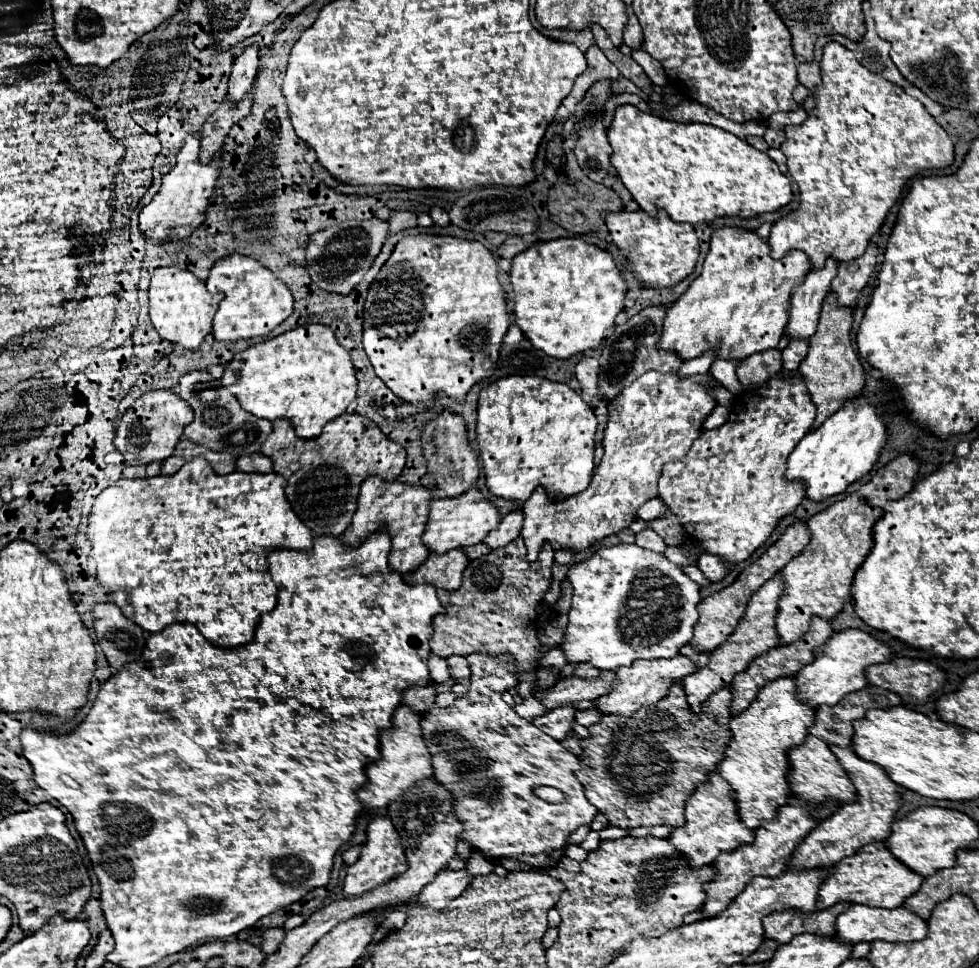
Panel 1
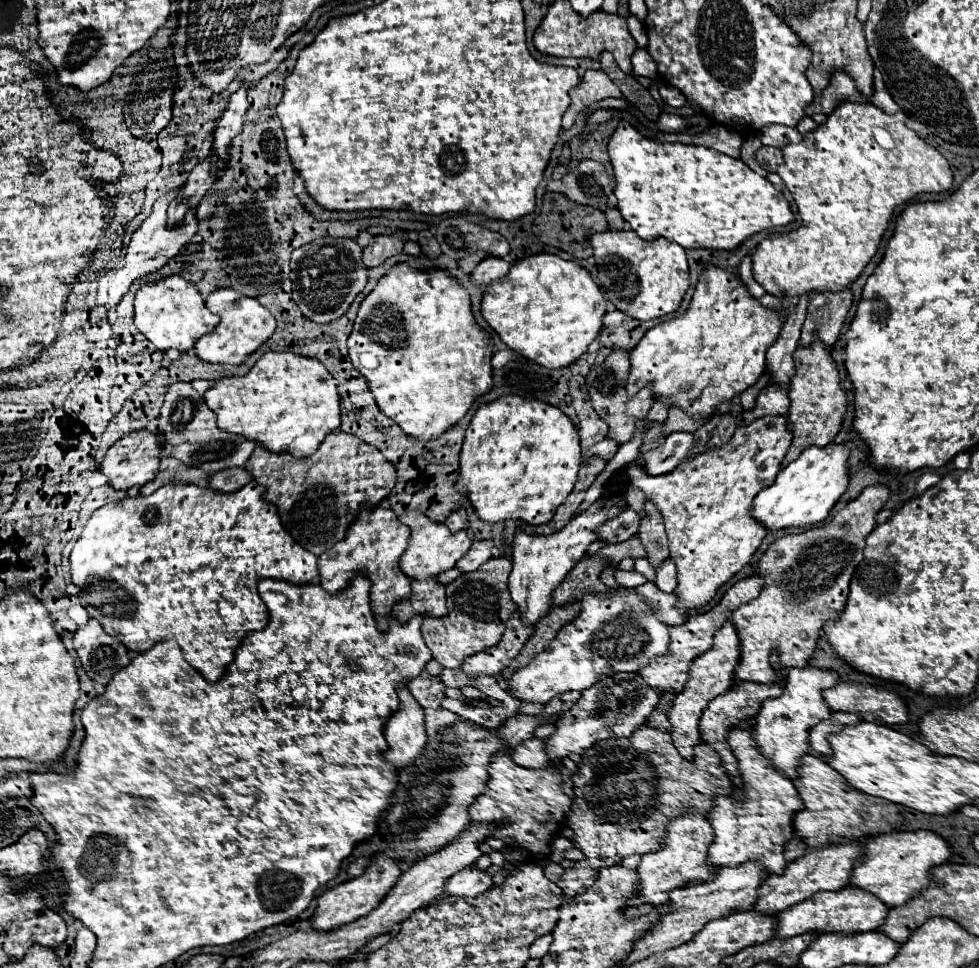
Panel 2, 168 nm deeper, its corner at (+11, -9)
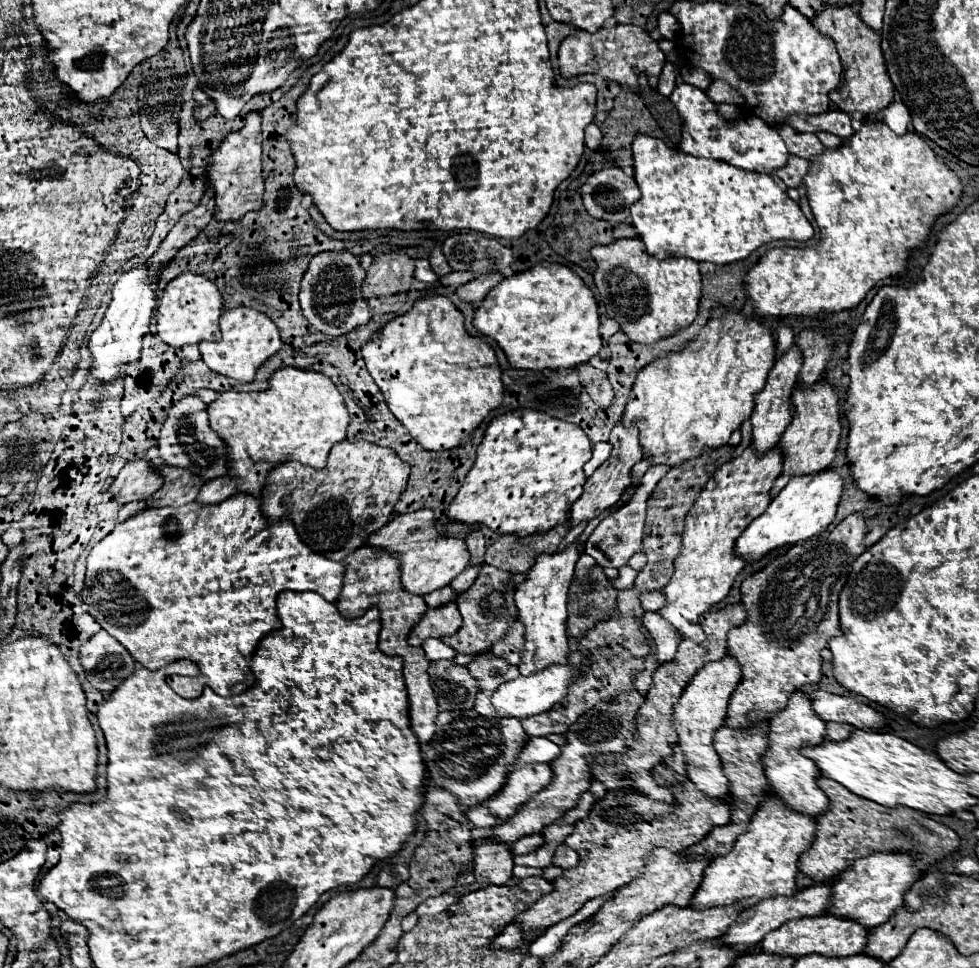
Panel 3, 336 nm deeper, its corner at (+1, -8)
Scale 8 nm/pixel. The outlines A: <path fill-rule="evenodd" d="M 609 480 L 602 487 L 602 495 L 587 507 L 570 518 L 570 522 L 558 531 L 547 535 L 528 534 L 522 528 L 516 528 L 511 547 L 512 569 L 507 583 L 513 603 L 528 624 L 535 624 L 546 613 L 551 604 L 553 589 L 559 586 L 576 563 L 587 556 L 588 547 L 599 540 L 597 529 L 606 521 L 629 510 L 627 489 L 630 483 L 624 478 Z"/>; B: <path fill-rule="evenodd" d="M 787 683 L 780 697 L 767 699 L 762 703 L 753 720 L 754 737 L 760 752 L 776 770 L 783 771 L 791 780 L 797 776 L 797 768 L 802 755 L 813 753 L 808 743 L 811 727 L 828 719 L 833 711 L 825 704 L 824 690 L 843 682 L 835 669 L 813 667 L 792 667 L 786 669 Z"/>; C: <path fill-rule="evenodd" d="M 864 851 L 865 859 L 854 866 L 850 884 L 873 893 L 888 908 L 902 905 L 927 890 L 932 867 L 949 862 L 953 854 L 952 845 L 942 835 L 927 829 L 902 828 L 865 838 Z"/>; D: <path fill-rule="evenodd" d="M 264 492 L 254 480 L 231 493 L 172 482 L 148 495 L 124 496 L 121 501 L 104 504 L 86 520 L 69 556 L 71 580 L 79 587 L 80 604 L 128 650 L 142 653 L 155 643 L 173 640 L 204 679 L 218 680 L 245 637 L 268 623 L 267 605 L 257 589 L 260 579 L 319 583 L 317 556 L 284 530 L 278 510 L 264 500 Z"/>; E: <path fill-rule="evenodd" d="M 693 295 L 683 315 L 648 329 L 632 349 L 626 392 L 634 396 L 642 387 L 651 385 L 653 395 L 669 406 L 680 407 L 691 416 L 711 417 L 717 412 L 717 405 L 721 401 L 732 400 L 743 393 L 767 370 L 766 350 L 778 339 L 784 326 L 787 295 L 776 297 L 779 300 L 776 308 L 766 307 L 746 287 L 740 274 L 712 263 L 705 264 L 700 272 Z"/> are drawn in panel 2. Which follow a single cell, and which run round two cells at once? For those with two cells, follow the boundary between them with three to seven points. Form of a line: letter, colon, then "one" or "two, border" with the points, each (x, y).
A: one
B: one
C: one
D: one
E: one

